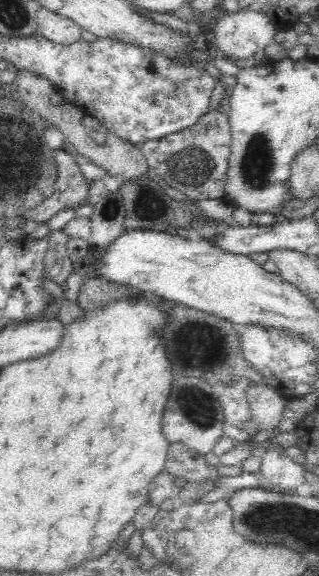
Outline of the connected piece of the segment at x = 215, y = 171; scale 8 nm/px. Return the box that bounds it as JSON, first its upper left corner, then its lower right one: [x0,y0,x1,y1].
[141,107,231,201]

